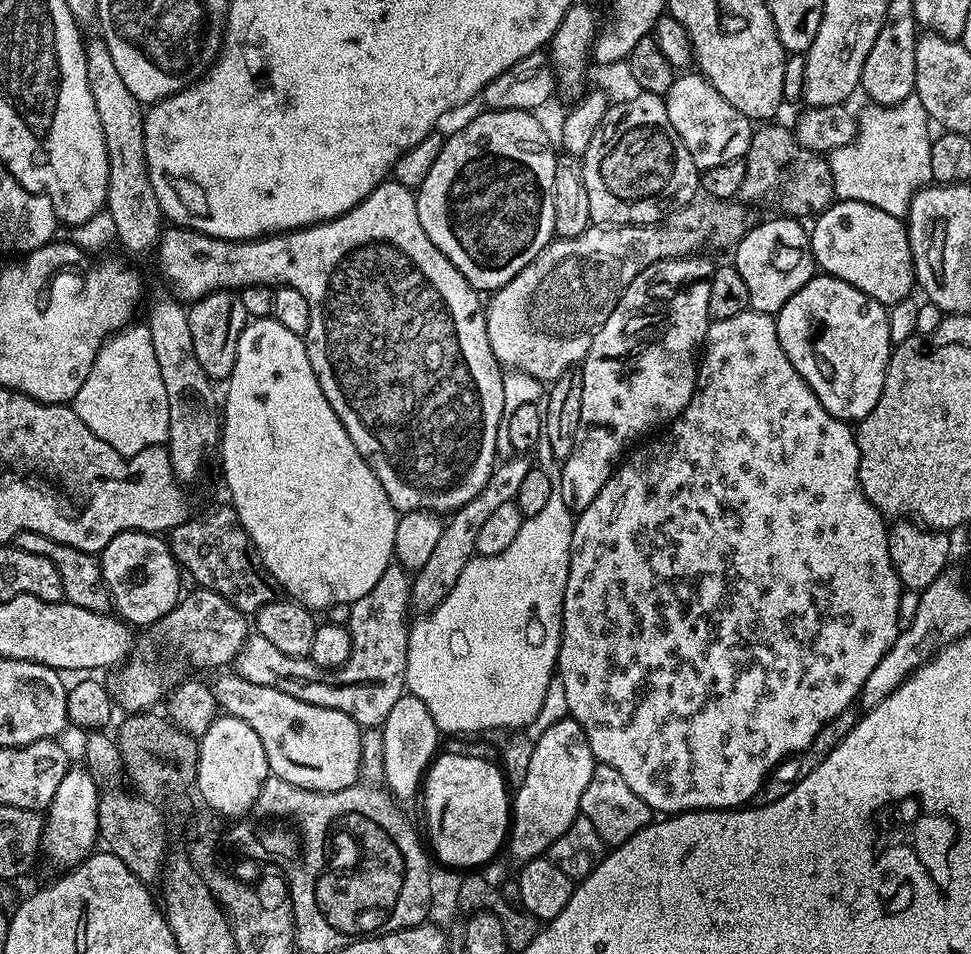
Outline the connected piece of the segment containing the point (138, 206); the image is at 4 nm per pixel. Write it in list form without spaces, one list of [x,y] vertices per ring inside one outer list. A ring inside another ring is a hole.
[[[103,39],[88,40],[84,45],[85,76],[88,79],[90,98],[93,99],[94,110],[97,111],[97,120],[104,135],[105,152],[108,155],[108,198],[106,211],[110,218],[114,218],[116,227],[115,239],[128,252],[151,253],[157,247],[162,231],[162,213],[154,188],[150,186],[148,168],[144,165],[144,129],[142,127],[142,105],[130,94],[126,82],[114,67],[114,58],[110,58],[110,50],[105,46]]]

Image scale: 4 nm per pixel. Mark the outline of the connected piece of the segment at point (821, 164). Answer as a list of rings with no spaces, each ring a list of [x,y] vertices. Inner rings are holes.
[[[763,123],[752,133],[751,144],[744,157],[745,181],[742,182],[739,199],[744,202],[760,200],[767,192],[781,188],[788,195],[789,217],[805,218],[819,214],[834,200],[827,159],[821,153],[810,151],[798,143],[789,127],[787,129],[776,123]]]

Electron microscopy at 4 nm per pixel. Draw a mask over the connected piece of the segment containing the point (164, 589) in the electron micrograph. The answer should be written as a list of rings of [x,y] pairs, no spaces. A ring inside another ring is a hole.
[[[123,532],[106,542],[98,559],[100,578],[108,590],[111,607],[115,615],[129,626],[157,624],[181,599],[180,568],[167,542],[159,535],[150,532]]]

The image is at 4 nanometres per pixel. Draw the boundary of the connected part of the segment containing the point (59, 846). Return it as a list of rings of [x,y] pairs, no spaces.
[[[84,766],[69,767],[66,778],[58,782],[58,790],[46,809],[44,837],[40,840],[43,859],[48,859],[54,867],[60,868],[56,870],[75,868],[83,860],[87,860],[97,847],[100,835],[98,810],[101,793],[98,781]]]

